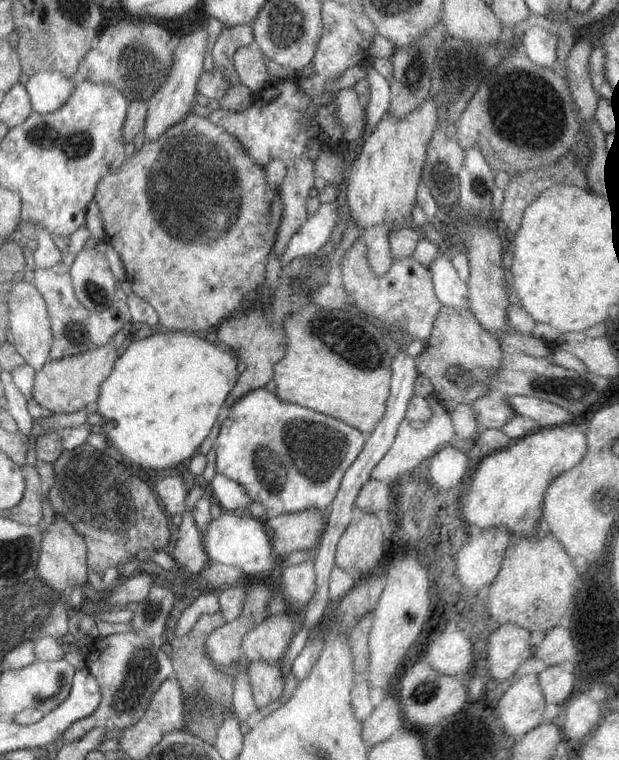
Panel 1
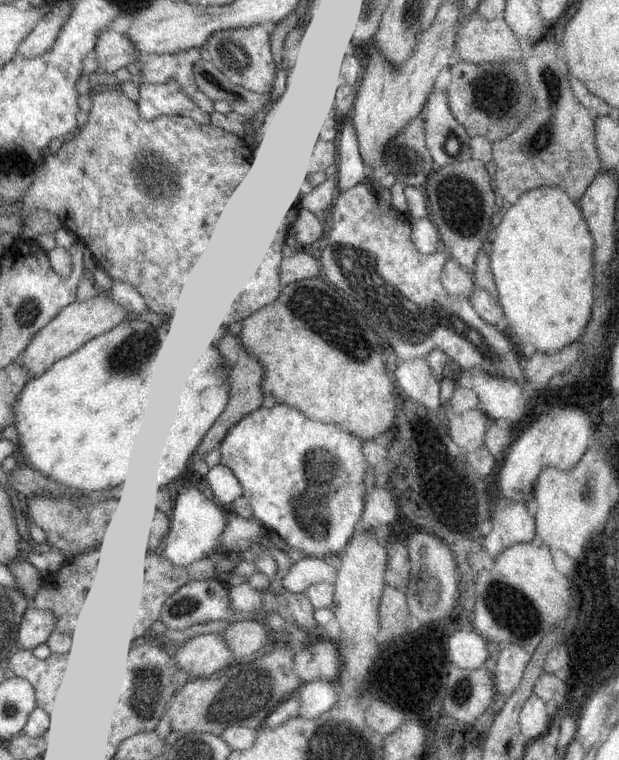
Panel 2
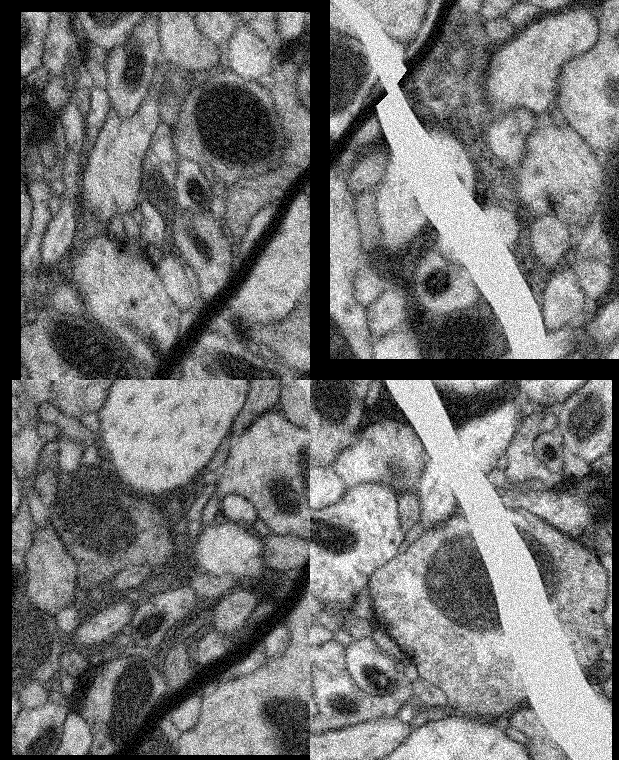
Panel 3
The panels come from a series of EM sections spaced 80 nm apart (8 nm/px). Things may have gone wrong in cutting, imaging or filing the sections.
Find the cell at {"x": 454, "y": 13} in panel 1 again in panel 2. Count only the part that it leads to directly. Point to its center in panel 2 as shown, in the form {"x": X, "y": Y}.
{"x": 482, "y": 42}

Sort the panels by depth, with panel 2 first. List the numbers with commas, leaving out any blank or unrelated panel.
2, 3, 1

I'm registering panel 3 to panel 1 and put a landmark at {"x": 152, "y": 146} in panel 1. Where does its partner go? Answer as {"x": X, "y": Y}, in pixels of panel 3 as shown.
{"x": 423, "y": 546}

